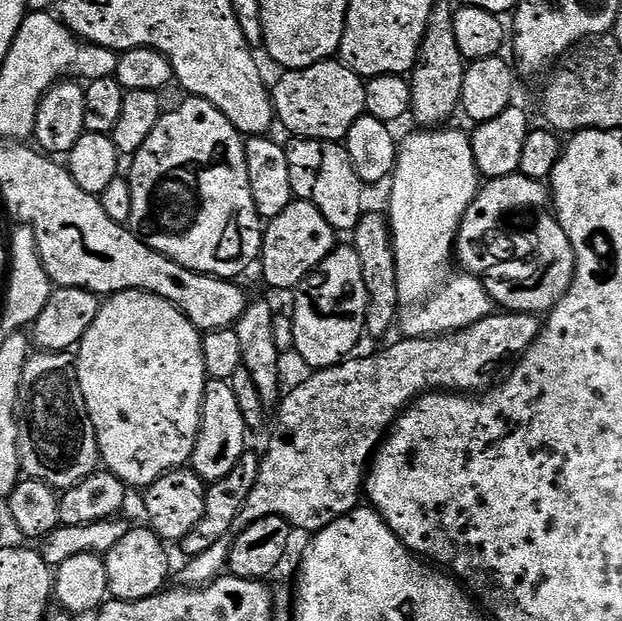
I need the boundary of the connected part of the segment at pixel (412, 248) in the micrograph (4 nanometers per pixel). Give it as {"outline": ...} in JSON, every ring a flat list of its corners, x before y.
{"outline":[[437,127,434,129,424,129,416,131,420,133,412,133,408,138,401,140,398,145,396,155,396,169,392,172,390,178,390,186,392,190,388,193,388,209,386,208,386,216,388,225,392,229,392,246,394,247,394,259,396,260,396,270,398,271,398,299,400,300,400,308,402,310,402,325,404,321,404,337,439,337,441,333,457,333,459,329,470,327,474,323,478,323,478,319,486,319,494,312,494,302,490,294,488,294,488,286,483,280,479,281,476,275,468,271,459,271,460,273,452,273,452,261,454,265,454,250,456,248,456,237,460,234,460,224,466,215,466,211,470,207,470,203,474,203,476,192,479,191,482,184,482,178,476,160,474,159,474,151,472,150,472,138,467,132,463,133,460,129,452,129,453,127]]}

